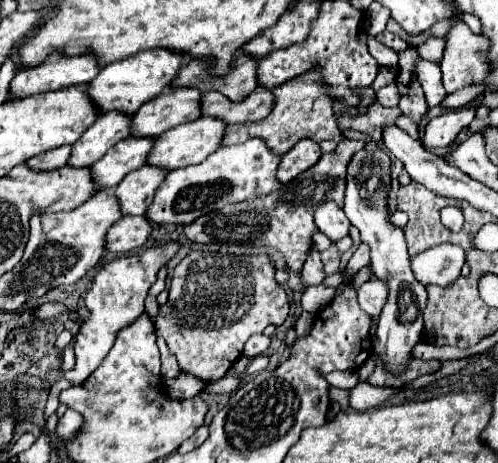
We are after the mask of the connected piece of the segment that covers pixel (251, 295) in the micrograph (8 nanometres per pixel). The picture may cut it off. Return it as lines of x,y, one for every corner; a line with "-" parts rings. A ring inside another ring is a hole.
195,250
175,266
167,304
159,308
155,318
155,334
165,338
181,372
187,372
203,382
217,382
239,360
249,336
261,334
267,324
283,324
289,314
289,300
273,276
275,268
267,256
223,256
217,252

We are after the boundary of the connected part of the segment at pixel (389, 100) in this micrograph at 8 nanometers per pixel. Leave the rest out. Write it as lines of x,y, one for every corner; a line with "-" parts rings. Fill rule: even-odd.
389,84
389,86
383,86
379,92
377,92
377,102
385,108
395,108
401,100
401,94
397,90
397,84

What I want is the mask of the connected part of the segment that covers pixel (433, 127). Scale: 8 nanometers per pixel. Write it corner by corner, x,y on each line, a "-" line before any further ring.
459,110
459,112
451,112
439,118
433,118
427,126
425,126
425,136
423,136
423,146
425,148
447,148
457,134
471,124
471,120
475,118
475,110

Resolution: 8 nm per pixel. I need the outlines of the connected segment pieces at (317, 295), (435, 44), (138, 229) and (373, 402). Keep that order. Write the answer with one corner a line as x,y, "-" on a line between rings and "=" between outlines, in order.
324,284
308,286
300,299
304,311
316,313
333,300
336,288
327,287
=
433,40
433,42
425,42
419,46
419,54
421,58
427,58
431,62
439,62
443,56
443,40
=
123,216
123,220
111,226
107,248
111,252
131,252
145,246
151,232
151,222
145,216
=
361,382
351,390
351,400
349,406
353,410
369,410
369,408
377,408
381,406
391,396
402,391
401,388
395,387
379,387
369,384
369,382

